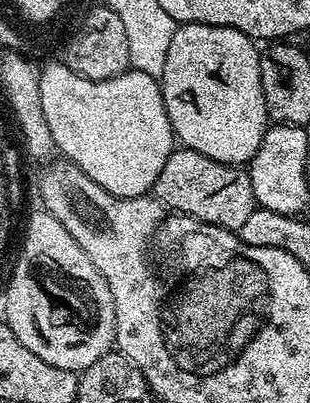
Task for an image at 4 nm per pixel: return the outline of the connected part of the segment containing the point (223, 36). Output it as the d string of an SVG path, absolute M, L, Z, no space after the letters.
M183 23L175 26L172 45L168 45L168 58L164 61L164 73L160 80L164 109L168 113L170 128L174 131L174 138L179 144L196 153L204 153L204 157L212 157L212 161L221 163L233 163L235 165L249 164L252 157L256 157L256 149L260 149L260 141L264 141L264 133L268 126L268 112L264 101L264 89L260 85L260 51L255 40L250 39L244 33L240 33L235 27L217 27L207 23Z

